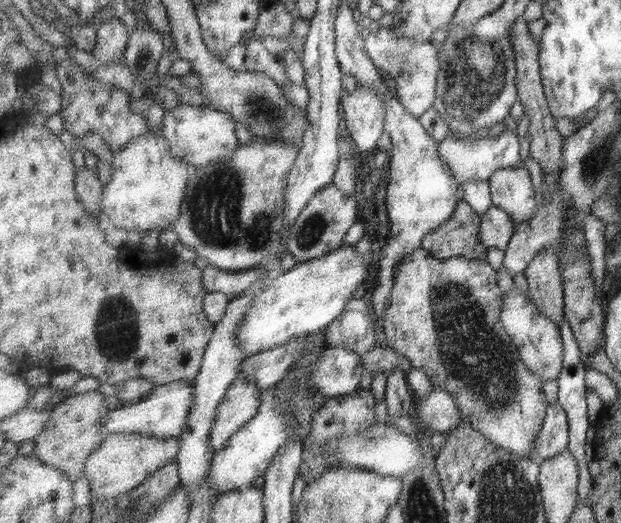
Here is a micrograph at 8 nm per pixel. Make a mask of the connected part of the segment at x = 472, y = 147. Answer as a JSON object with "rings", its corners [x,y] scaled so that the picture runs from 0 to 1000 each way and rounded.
{"rings":[[[816,247],[799,264],[787,260],[768,268],[755,268],[754,272],[736,268],[736,264],[729,264],[729,258],[725,256],[710,270],[709,300],[717,310],[721,310],[734,348],[741,348],[742,354],[754,344],[760,344],[760,340],[775,340],[787,346],[792,331],[800,329],[800,325],[839,317],[839,268],[841,264],[833,250],[826,254]]]}

